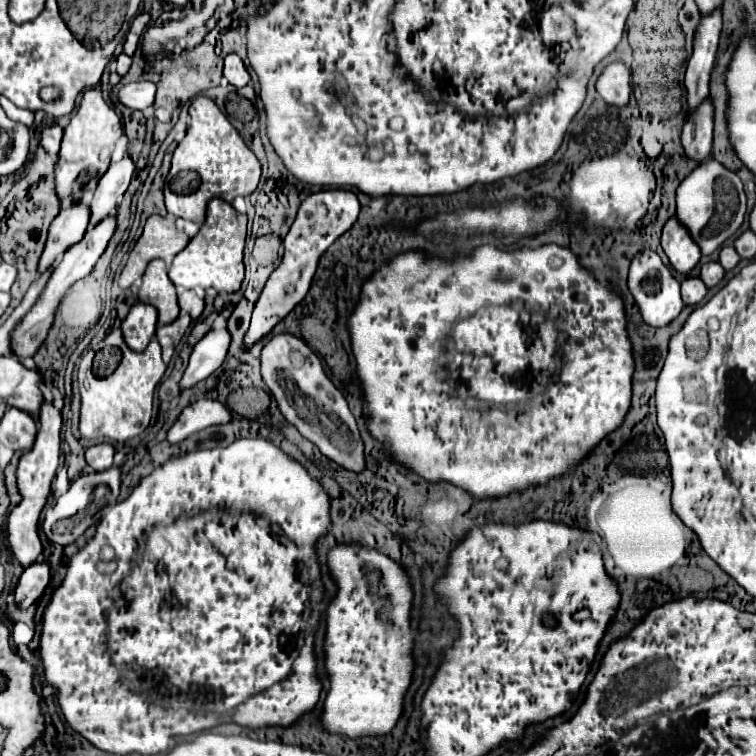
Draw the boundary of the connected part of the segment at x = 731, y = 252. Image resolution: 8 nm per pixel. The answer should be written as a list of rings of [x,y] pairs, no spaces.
[[[732,245],[728,247],[722,247],[720,249],[720,265],[726,269],[726,271],[732,271],[740,261],[740,255],[736,253],[736,249]]]

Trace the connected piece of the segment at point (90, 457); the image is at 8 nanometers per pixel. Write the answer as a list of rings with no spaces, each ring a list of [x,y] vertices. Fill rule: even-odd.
[[[100,443],[100,445],[92,445],[86,449],[86,463],[94,469],[94,471],[106,471],[112,467],[114,463],[114,447],[108,443]]]

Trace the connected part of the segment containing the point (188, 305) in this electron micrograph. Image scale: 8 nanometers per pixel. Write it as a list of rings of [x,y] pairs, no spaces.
[[[180,289],[178,293],[178,305],[182,311],[186,311],[192,319],[200,317],[202,309],[204,309],[204,299],[200,297],[200,293],[196,293],[194,289],[192,291],[186,291],[186,289]]]

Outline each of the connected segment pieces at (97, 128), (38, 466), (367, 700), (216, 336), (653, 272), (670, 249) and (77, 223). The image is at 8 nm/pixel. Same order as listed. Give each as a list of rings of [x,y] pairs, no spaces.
[[[88,89],[82,97],[80,109],[74,113],[70,123],[64,129],[62,147],[58,153],[54,177],[56,177],[56,195],[60,197],[60,205],[68,205],[72,201],[74,193],[74,181],[82,171],[88,169],[88,173],[98,179],[108,171],[110,155],[114,151],[116,141],[122,137],[122,125],[116,115],[116,111],[102,99],[100,89]]]
[[[44,399],[44,405],[40,405],[40,415],[38,415],[36,443],[28,453],[24,453],[20,457],[20,465],[18,465],[18,473],[16,473],[22,501],[10,511],[8,527],[6,527],[6,535],[8,535],[6,545],[12,553],[12,557],[22,567],[30,567],[32,563],[36,563],[42,553],[42,543],[38,537],[38,519],[40,519],[40,511],[50,495],[50,485],[52,485],[52,479],[54,479],[54,475],[58,471],[58,463],[60,463],[60,429],[62,429],[62,411]]]
[[[338,545],[328,555],[330,571],[338,583],[338,595],[328,605],[328,629],[326,629],[326,669],[330,675],[330,691],[324,703],[322,727],[330,733],[346,737],[386,735],[390,733],[402,713],[402,701],[412,677],[412,631],[410,631],[410,603],[412,589],[406,571],[390,557],[378,551]]]
[[[212,329],[208,331],[194,347],[190,355],[190,363],[184,371],[184,377],[180,381],[182,389],[196,385],[200,379],[210,377],[224,361],[224,355],[230,345],[230,333],[228,329]]]
[[[644,249],[642,253],[638,253],[630,265],[630,275],[628,275],[628,289],[640,309],[640,315],[644,319],[646,325],[652,325],[652,327],[664,327],[668,323],[672,323],[684,303],[680,299],[680,283],[672,277],[670,269],[660,261],[660,257],[650,251],[650,249]]]
[[[674,217],[664,225],[662,249],[670,259],[670,265],[682,275],[688,275],[700,261],[698,245]]]
[[[72,203],[60,209],[58,217],[52,221],[48,229],[44,253],[38,263],[38,275],[50,271],[56,265],[56,261],[60,261],[60,255],[66,253],[72,245],[76,245],[80,237],[84,237],[88,217],[90,217],[90,211],[82,203]]]

